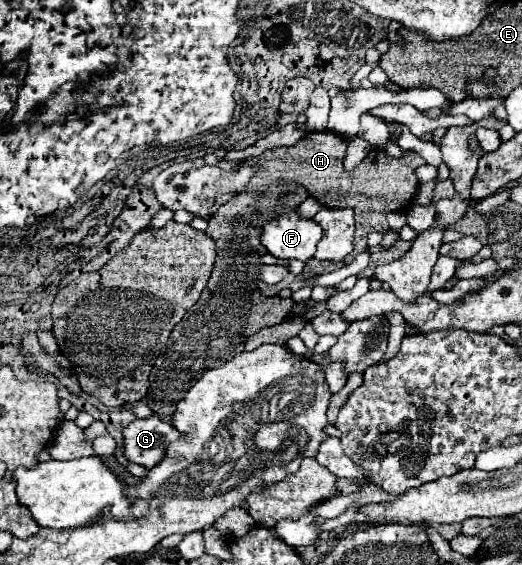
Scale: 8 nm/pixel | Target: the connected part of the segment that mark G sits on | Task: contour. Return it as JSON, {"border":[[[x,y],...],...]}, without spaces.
{"border":[[[158,415],[146,419],[134,419],[128,427],[122,429],[122,453],[130,463],[138,463],[146,469],[152,469],[156,461],[164,457],[166,445],[180,439],[180,433],[166,421],[160,421]]]}

